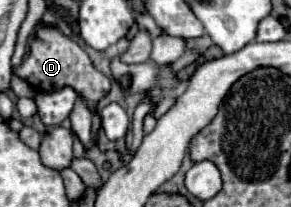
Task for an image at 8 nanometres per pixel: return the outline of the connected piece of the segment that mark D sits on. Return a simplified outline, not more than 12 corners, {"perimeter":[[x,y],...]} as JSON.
{"perimeter":[[36,27],[16,75],[40,91],[110,91],[86,51],[58,27]]}

